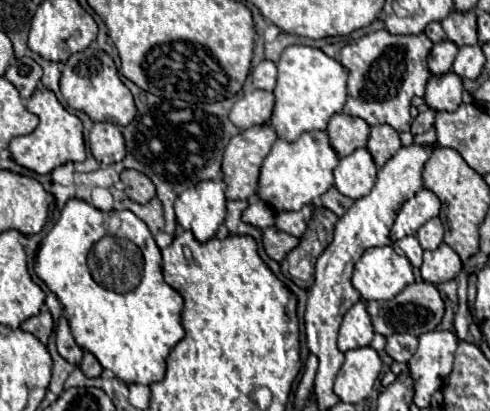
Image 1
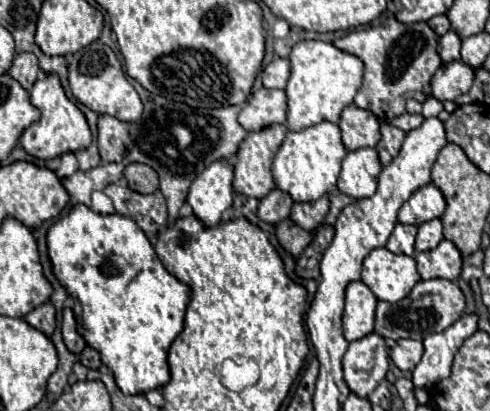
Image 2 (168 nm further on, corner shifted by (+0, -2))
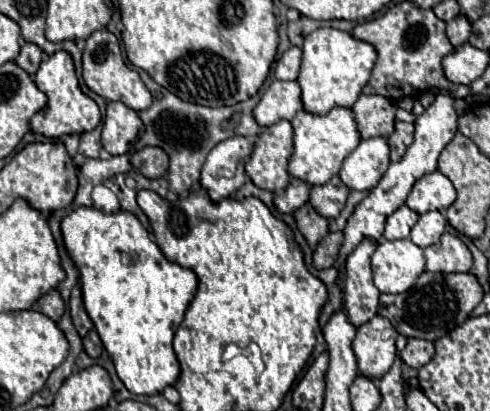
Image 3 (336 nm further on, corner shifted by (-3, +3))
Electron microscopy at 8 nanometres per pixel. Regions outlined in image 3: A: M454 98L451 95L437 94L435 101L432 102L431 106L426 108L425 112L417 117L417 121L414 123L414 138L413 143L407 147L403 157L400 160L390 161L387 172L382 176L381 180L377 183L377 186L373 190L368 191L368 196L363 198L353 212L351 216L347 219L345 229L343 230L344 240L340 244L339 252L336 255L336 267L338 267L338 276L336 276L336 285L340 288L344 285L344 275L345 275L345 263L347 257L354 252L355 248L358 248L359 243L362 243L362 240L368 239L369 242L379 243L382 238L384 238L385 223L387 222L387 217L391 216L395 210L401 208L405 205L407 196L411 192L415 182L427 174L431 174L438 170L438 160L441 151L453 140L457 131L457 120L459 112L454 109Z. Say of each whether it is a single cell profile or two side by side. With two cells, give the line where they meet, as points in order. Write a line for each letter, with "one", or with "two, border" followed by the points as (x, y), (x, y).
A: one

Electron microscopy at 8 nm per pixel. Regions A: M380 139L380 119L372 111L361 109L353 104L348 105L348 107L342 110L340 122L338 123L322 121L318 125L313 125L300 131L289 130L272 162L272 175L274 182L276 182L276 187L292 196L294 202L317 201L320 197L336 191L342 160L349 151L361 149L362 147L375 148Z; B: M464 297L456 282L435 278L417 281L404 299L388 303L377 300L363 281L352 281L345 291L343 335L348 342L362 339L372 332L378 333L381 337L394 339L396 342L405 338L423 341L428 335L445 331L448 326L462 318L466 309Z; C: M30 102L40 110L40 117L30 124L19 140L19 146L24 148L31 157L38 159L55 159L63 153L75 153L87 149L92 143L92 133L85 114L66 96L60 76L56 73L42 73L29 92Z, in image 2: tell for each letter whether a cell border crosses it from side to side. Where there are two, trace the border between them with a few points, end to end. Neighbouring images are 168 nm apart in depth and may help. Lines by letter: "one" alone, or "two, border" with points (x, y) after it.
A: two, border (337, 123), (341, 140), (348, 151)
B: two, border (377, 300), (374, 316), (373, 331)
C: one

